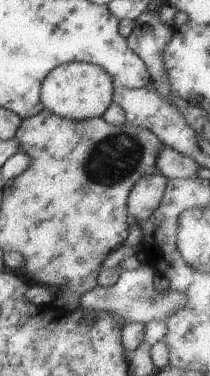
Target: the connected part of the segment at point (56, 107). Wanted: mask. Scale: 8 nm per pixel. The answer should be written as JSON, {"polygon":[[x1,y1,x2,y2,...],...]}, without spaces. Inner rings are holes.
{"polygon":[[73,61,60,64,43,79,41,102,44,108,51,110,53,114,79,121,102,117,113,103,114,92,114,82,107,70,93,63]]}

